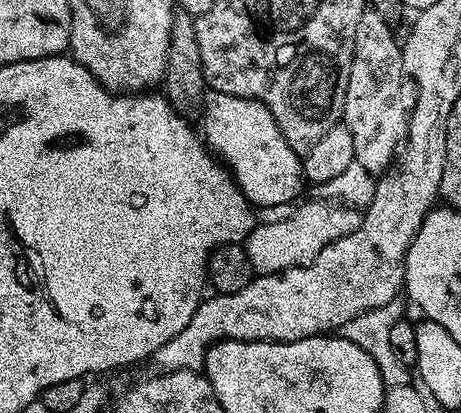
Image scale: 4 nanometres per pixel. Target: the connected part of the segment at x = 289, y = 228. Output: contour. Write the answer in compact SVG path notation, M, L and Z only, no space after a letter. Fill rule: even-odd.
M326 200L321 201L299 205L292 212L292 216L288 216L288 220L280 224L261 224L260 228L246 237L244 245L248 260L266 258L264 274L277 274L279 270L287 270L294 266L290 258L298 258L298 250L314 250L314 242L322 242L322 234L334 234L335 242L342 238L338 234L338 226L350 226L352 229L358 226L359 215L352 212L351 207L345 204L331 204Z

